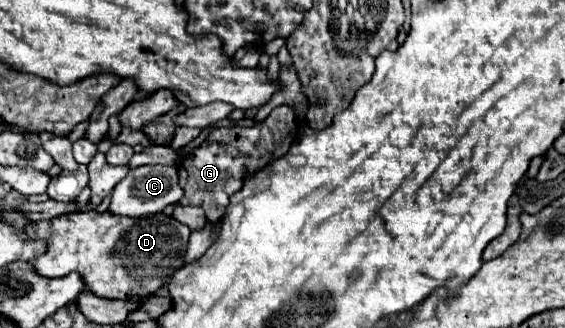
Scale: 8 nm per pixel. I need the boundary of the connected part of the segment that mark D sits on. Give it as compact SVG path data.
M67 213L49 221L27 225L31 239L45 239L47 251L29 261L35 273L43 277L65 277L71 271L79 273L85 289L105 299L129 299L133 295L157 293L177 269L183 265L189 229L165 217L163 213L143 219L113 217L111 213Z

